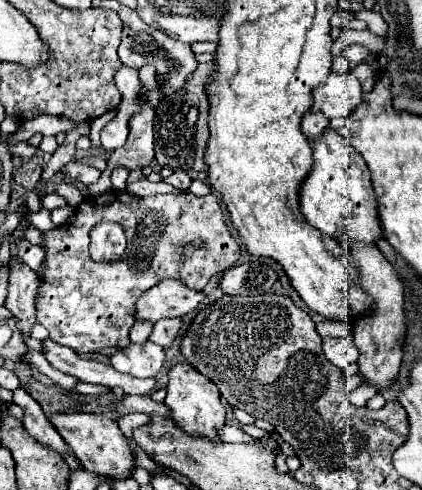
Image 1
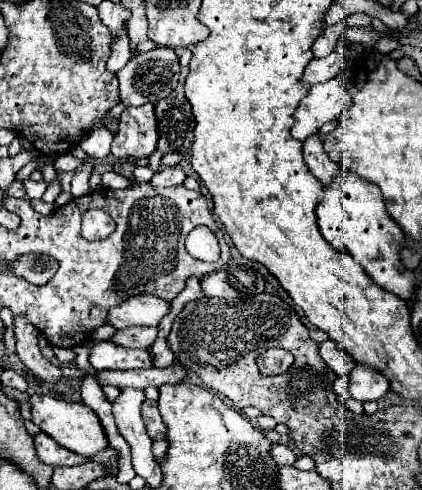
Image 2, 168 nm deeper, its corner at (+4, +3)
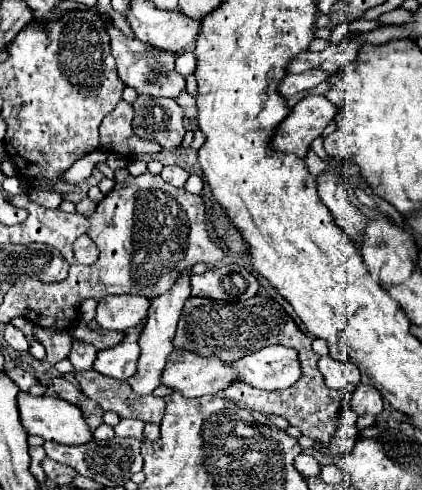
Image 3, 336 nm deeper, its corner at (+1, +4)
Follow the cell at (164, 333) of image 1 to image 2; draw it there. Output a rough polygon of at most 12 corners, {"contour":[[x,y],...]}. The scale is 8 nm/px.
{"contour":[[159,326],[119,330],[111,340],[127,348],[151,348]]}

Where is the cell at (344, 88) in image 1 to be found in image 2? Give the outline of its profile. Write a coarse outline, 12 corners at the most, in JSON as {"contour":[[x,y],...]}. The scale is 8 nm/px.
{"contour":[[339,78],[313,84],[293,114],[305,140],[337,118],[351,96]]}

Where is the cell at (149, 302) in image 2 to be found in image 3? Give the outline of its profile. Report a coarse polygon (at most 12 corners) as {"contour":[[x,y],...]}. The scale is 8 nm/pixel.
{"contour":[[110,295],[94,319],[102,329],[124,331],[146,317],[146,297]]}

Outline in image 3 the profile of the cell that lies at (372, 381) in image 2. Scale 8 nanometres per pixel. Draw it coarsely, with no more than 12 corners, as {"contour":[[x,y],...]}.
{"contour":[[358,385],[350,409],[356,415],[380,415],[382,395]]}

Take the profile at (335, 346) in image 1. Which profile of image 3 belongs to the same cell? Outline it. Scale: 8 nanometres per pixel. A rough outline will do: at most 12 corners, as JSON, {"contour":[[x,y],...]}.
{"contour":[[330,355],[318,361],[324,383],[330,389],[344,389],[360,381],[352,361],[340,363]]}

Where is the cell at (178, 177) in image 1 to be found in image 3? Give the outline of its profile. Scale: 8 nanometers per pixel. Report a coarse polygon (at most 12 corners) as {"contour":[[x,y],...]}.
{"contour":[[164,167],[160,177],[174,187],[182,187],[188,173],[182,167]]}

